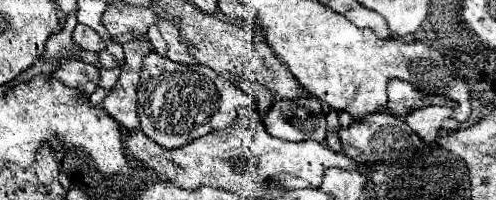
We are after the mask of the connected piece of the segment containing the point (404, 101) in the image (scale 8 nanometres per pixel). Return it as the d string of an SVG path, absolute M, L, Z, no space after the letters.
M390 80L390 94L388 94L388 104L386 104L384 112L392 114L392 116L398 116L398 118L406 118L412 110L424 108L424 106L430 106L430 104L450 106L450 108L458 106L458 102L450 100L448 96L420 94L418 90L414 90L404 80Z

